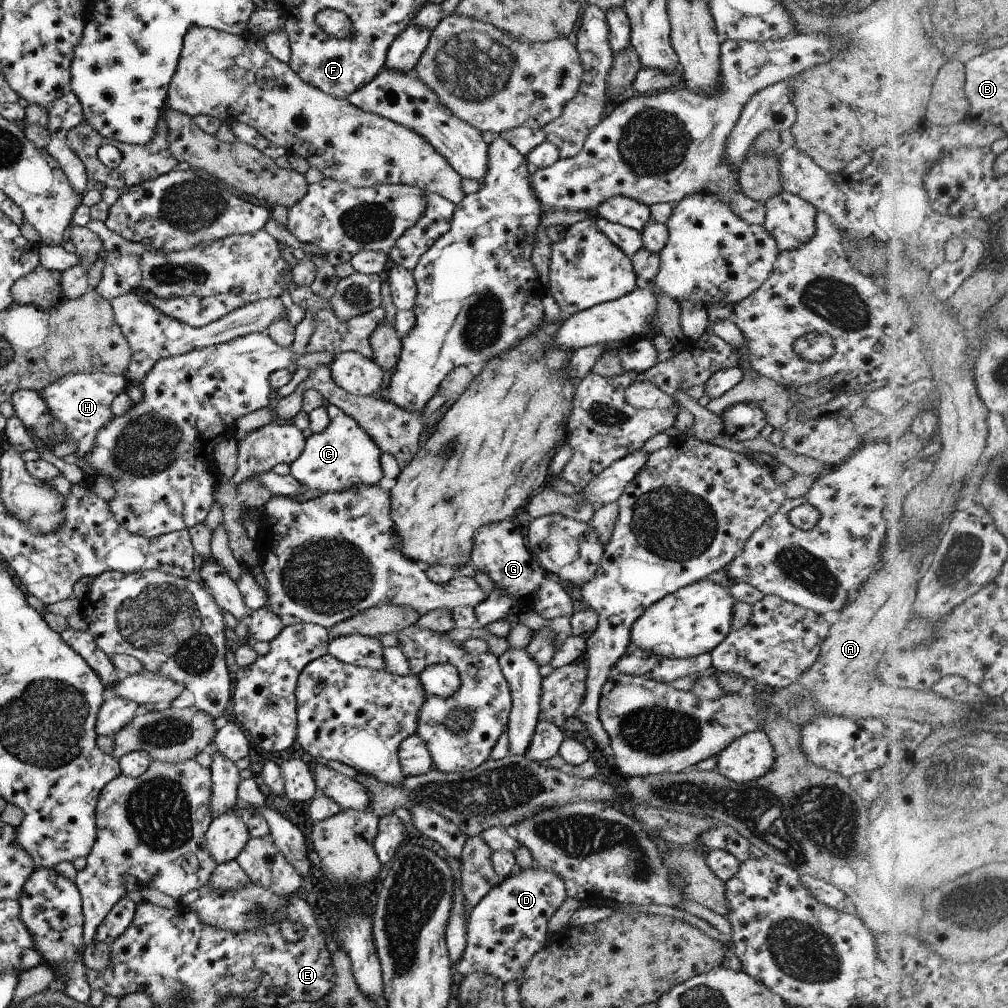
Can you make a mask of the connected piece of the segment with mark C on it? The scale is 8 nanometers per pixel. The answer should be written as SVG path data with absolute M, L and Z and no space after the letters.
M325 404L329 417L327 426L304 440L301 454L288 464L290 475L309 490L337 492L360 484L378 484L382 477L380 450L360 427L359 420L345 414L335 405Z

